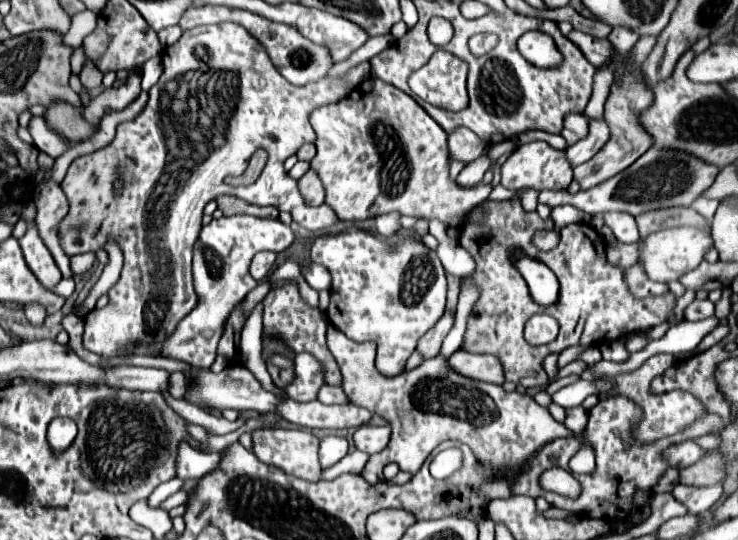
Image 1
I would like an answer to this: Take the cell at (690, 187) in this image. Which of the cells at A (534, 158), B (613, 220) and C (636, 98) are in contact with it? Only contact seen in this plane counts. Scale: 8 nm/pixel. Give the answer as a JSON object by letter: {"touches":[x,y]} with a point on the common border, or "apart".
{"A":{"touches":[553,189]},"B":{"touches":[621,211]},"C":{"touches":[619,172]}}

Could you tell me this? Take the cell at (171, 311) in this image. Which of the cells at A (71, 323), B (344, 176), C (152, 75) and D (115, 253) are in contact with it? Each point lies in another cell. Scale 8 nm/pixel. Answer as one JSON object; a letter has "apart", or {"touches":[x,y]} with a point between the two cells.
{"A":{"touches":[85,347]},"B":{"touches":[331,103]},"C":{"touches":[160,75]},"D":{"touches":[122,262]}}

